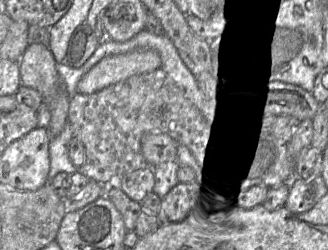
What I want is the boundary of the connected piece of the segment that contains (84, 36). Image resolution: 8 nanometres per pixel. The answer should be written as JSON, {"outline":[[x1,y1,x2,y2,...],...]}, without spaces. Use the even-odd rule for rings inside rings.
{"outline":[[84,23,73,33,63,64,72,68,79,68,92,56,101,41,91,29]]}

